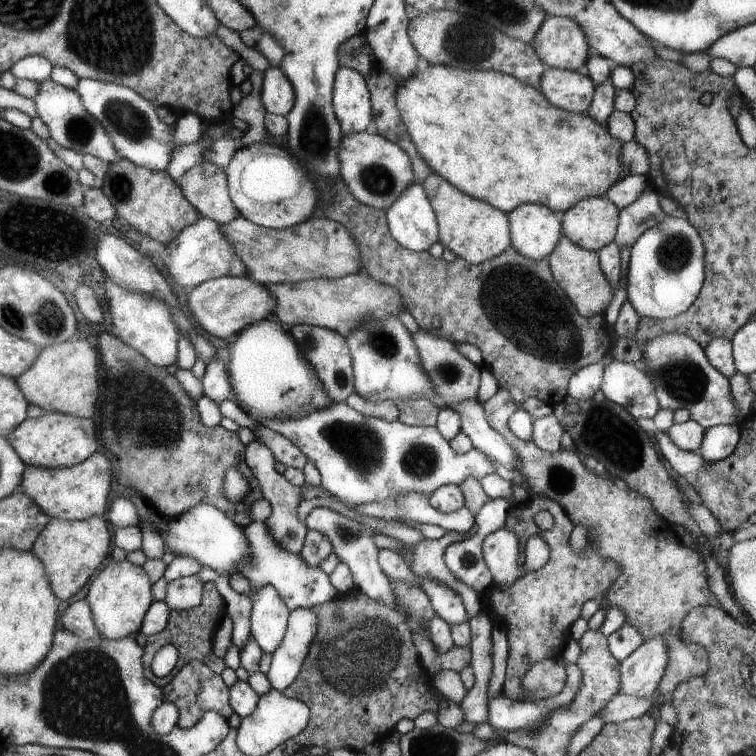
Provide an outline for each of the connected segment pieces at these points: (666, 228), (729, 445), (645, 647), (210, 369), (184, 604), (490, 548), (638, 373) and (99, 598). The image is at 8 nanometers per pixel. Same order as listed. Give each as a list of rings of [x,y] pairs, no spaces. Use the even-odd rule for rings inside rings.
[[[665,214],[665,218],[658,225],[646,230],[631,247],[627,300],[638,312],[639,317],[660,320],[683,314],[695,303],[703,289],[703,281],[707,279],[706,258],[707,248],[699,230],[690,221]]]
[[[736,423],[708,428],[704,432],[699,454],[706,464],[722,461],[734,453],[741,439],[741,427]]]
[[[660,634],[645,642],[621,662],[621,692],[648,697],[659,687],[669,664],[669,646]]]
[[[215,355],[207,364],[206,374],[202,378],[204,395],[220,405],[224,400],[232,399],[232,388],[226,371],[226,362]]]
[[[197,574],[168,581],[164,602],[170,610],[198,607],[203,598],[203,584]]]
[[[505,524],[503,528],[498,528],[498,530],[492,531],[490,534],[486,533],[482,546],[483,558],[492,574],[494,584],[498,587],[505,589],[508,586],[512,586],[522,576],[522,548],[523,546],[518,541],[515,531],[509,530]]]
[[[613,359],[605,366],[600,389],[608,401],[626,408],[634,419],[653,419],[661,410],[654,381],[638,364]]]
[[[113,561],[104,566],[93,578],[85,602],[90,606],[95,630],[103,639],[119,640],[140,631],[144,614],[154,601],[152,583],[141,567],[130,562]]]

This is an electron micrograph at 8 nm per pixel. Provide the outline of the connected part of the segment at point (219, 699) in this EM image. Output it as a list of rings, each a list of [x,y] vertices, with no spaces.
[[[192,660],[182,668],[172,681],[163,688],[165,701],[173,701],[180,710],[178,727],[188,729],[199,723],[209,711],[215,711],[220,716],[230,719],[234,714],[231,705],[231,690],[218,673],[215,673],[210,666],[202,661]]]

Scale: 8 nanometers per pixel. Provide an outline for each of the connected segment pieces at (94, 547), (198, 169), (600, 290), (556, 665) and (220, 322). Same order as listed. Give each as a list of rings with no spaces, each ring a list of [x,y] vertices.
[[[92,516],[91,519],[70,521],[51,519],[51,523],[39,533],[31,552],[43,562],[55,596],[66,600],[78,593],[90,580],[100,562],[106,558],[108,550],[110,532],[106,520],[104,516]]]
[[[203,161],[184,172],[177,182],[184,197],[195,206],[201,217],[222,225],[240,215],[231,200],[224,167]]]
[[[564,234],[557,248],[548,258],[555,280],[565,292],[568,292],[568,296],[571,297],[580,313],[584,317],[604,314],[613,298],[614,289],[611,288],[606,274],[603,273],[598,252],[582,249]]]
[[[561,657],[536,662],[522,680],[527,698],[524,701],[544,699],[562,691],[567,680],[565,662]]]
[[[221,277],[208,280],[199,287],[190,290],[188,310],[192,321],[196,322],[202,331],[212,337],[229,338],[245,327],[266,319],[273,314],[275,301],[262,284],[257,284],[245,277]]]

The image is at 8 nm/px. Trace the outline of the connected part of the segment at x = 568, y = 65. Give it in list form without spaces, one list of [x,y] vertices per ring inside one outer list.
[[[553,15],[545,20],[531,46],[547,67],[569,69],[570,71],[577,71],[578,68],[588,64],[589,56],[593,53],[582,24],[569,17],[556,17]]]

